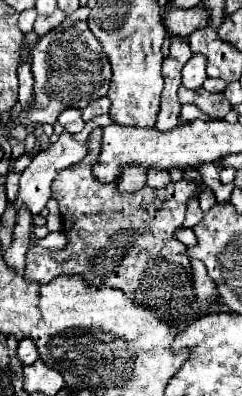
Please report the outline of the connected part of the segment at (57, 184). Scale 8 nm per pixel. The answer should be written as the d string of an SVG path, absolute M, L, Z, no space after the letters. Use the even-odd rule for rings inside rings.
M79 161L67 169L61 169L53 179L51 191L59 203L63 217L63 233L67 245L63 249L43 249L39 245L29 247L27 265L25 265L25 281L49 283L59 275L81 275L89 287L107 285L111 289L121 289L129 299L133 299L139 307L161 313L173 329L183 329L201 317L201 305L193 291L193 271L191 259L187 255L187 247L175 239L175 233L183 229L183 219L187 211L187 201L199 195L199 185L189 179L171 181L163 189L153 189L149 185L141 187L135 193L121 193L119 179L113 183L103 183L93 175L93 165Z

